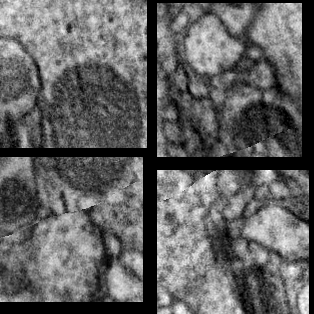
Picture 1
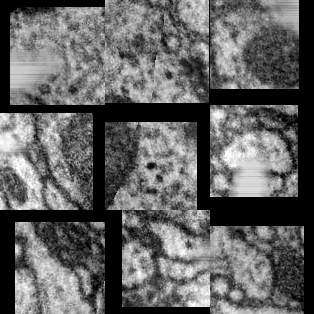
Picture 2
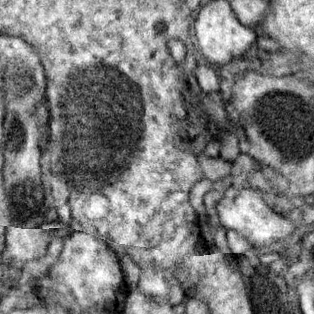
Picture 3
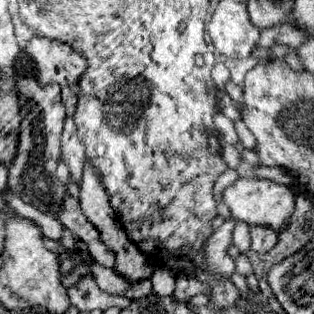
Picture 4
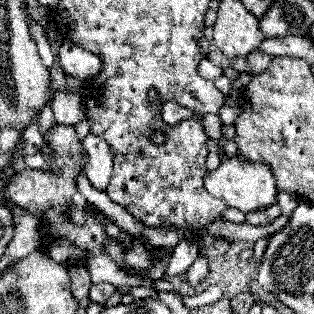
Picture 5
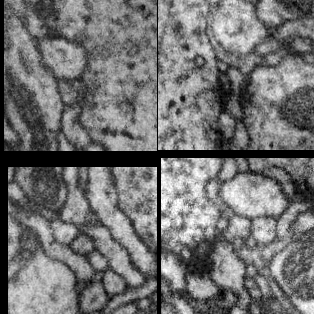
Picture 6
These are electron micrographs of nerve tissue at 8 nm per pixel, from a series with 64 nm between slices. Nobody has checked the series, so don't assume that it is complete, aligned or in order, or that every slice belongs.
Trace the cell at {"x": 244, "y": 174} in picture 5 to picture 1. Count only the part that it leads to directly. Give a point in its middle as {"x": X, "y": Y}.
{"x": 284, "y": 234}

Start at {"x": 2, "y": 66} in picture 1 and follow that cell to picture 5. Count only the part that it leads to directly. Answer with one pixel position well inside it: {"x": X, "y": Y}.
{"x": 77, "y": 62}

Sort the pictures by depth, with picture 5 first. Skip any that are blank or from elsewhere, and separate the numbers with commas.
5, 6, 4, 2, 3, 1

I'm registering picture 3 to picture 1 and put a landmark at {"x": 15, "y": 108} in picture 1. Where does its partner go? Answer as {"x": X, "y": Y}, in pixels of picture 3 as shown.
{"x": 22, "y": 108}

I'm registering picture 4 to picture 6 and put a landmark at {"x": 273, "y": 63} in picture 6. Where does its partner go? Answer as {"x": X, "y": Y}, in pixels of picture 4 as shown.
{"x": 267, "y": 69}

